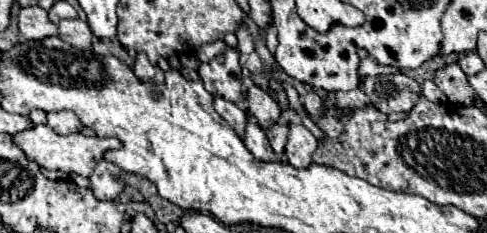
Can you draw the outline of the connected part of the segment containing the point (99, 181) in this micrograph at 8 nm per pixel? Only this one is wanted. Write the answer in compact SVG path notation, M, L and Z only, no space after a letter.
M101 160L95 166L95 174L91 174L89 180L91 180L91 190L99 200L117 200L125 186L123 172L113 162L107 160Z

